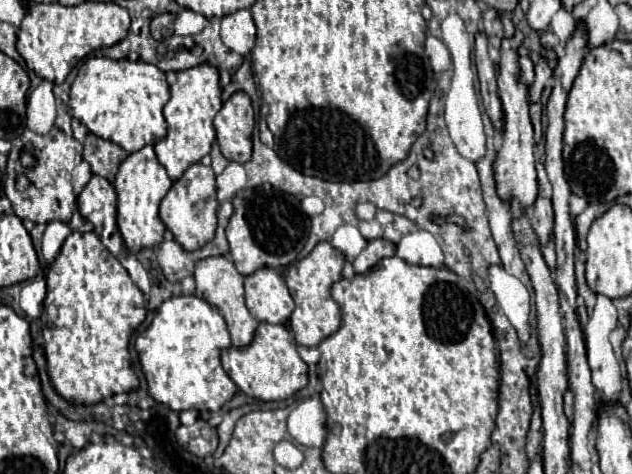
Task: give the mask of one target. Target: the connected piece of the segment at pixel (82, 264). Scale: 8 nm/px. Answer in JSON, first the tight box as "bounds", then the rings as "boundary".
{"bounds":[43,231,147,405],"boundary":[[[75,231],[65,239],[57,259],[49,267],[45,305],[57,307],[57,319],[43,327],[43,339],[47,373],[55,391],[63,399],[73,405],[95,405],[107,397],[139,389],[139,379],[131,367],[129,339],[147,315],[145,299],[125,267],[103,247],[95,233]]]}

